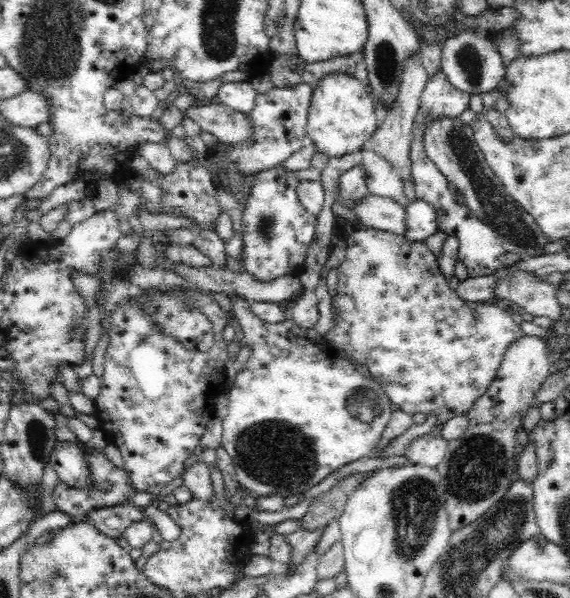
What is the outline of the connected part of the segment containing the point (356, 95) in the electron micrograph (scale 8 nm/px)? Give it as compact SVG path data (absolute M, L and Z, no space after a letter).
M341 71L327 73L311 86L305 128L317 150L326 152L329 157L361 150L377 130L378 122L374 99L365 85L352 74Z

